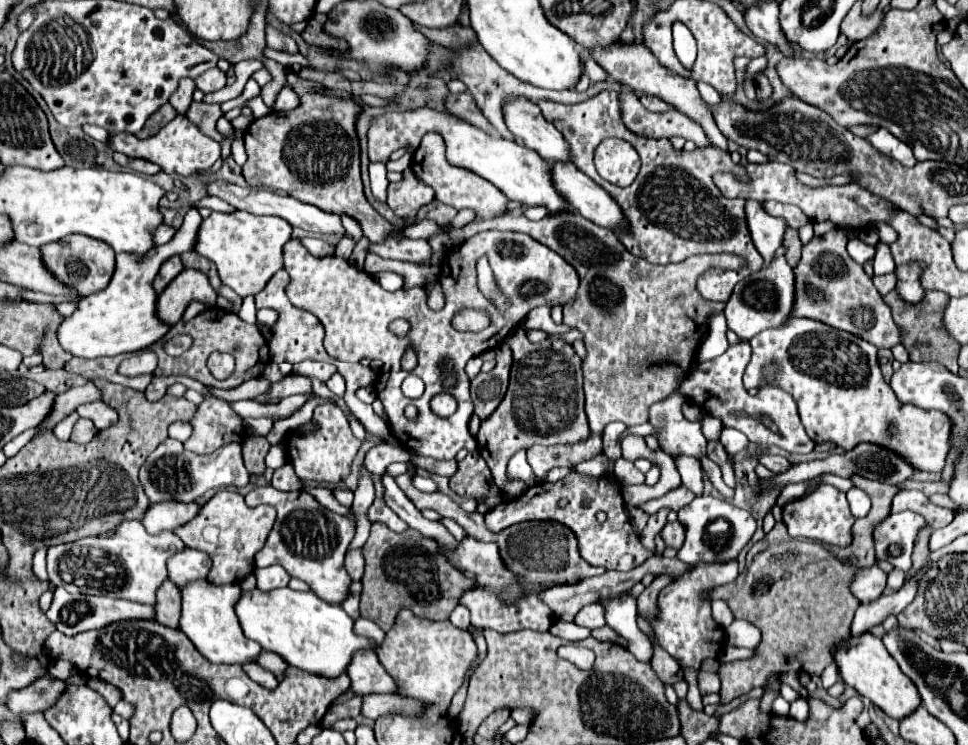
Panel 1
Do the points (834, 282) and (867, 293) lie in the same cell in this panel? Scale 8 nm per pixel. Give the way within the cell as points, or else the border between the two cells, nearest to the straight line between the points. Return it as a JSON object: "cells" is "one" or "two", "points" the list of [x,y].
{"cells":"one","points":[[851,285]]}

